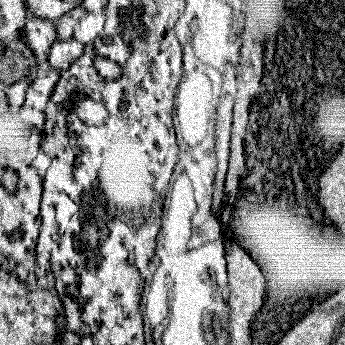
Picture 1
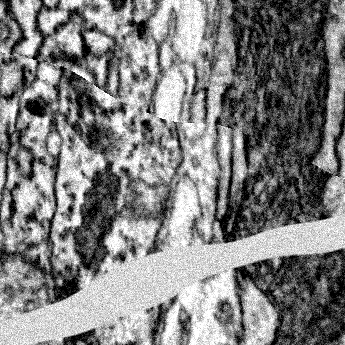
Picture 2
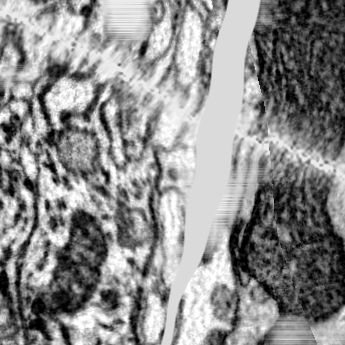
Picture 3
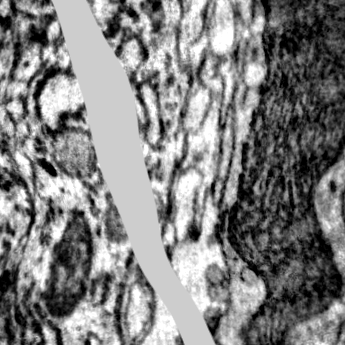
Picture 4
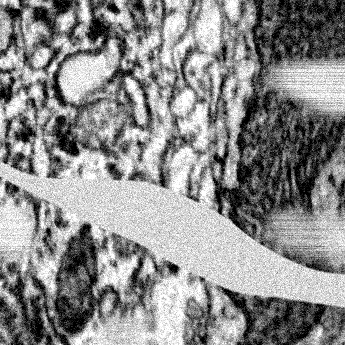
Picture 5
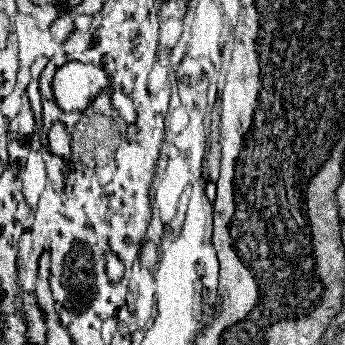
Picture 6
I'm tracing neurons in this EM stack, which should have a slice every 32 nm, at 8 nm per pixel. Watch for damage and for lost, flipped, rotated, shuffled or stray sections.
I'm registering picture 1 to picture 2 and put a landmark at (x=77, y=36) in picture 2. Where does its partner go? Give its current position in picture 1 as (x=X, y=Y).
(x=90, y=67)

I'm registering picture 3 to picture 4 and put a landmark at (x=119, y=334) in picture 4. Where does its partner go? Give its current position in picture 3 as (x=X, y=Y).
(x=134, y=341)

